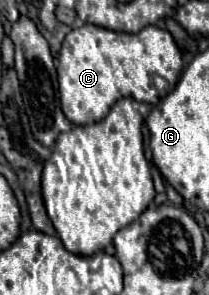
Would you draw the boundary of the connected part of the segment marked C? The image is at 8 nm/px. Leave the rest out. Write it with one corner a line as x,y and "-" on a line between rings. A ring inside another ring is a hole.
82,25
72,29
60,49
58,57
58,89
60,105
68,121
74,125
86,125
100,121
108,115
110,107
122,97
134,97
136,101
156,105
166,93
170,93
182,73
182,55
172,35
158,25
148,25
140,33
130,35
122,31
110,31
98,25
-
154,75
168,81
164,91
158,91
152,83

